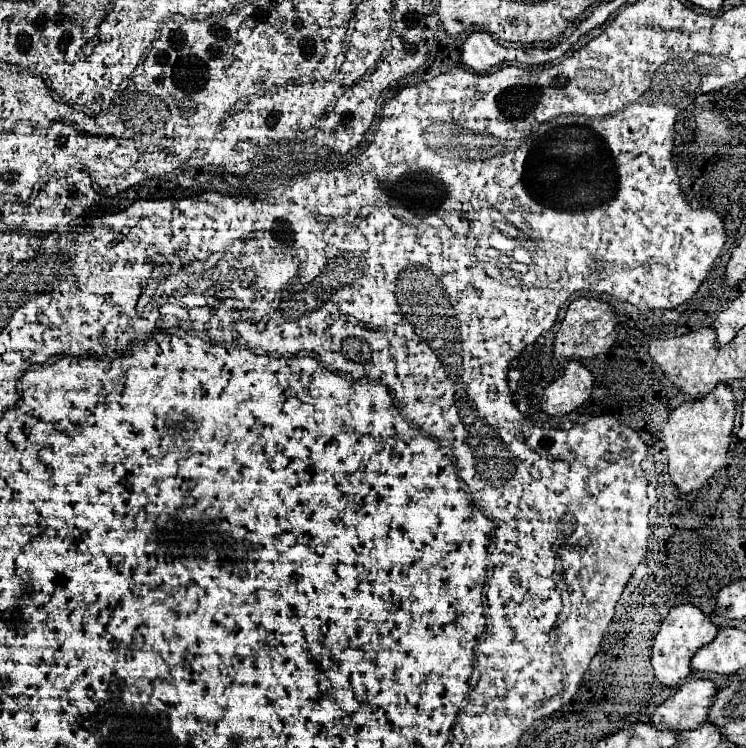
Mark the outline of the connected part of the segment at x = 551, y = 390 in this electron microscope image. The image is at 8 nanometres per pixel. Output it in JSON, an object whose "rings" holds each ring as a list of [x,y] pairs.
{"rings":[[[570,361],[566,371],[544,389],[542,411],[548,415],[566,415],[580,407],[592,391],[594,377],[578,361]]]}

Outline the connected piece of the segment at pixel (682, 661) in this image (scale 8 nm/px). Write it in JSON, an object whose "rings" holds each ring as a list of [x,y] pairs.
{"rings":[[[678,605],[678,607],[670,609],[668,617],[662,621],[662,625],[658,629],[658,635],[656,635],[654,647],[652,647],[652,669],[654,669],[656,679],[668,687],[678,685],[690,673],[692,655],[700,647],[710,643],[716,637],[716,633],[718,633],[718,627],[696,605]]]}

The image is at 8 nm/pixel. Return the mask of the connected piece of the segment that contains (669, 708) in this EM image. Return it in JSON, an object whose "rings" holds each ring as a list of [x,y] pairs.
{"rings":[[[694,679],[678,687],[678,691],[656,707],[652,725],[658,729],[696,729],[708,721],[708,711],[714,703],[716,685],[710,679]]]}

